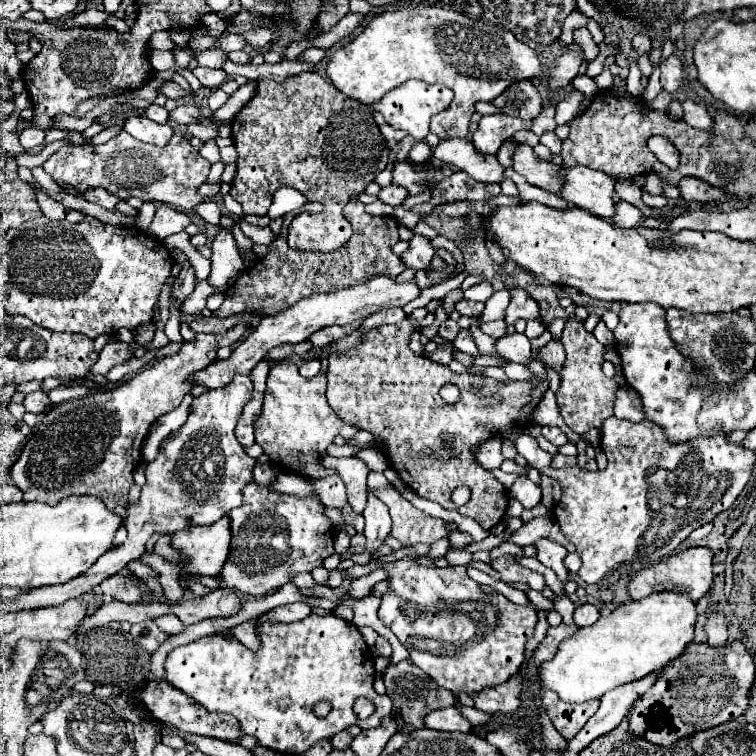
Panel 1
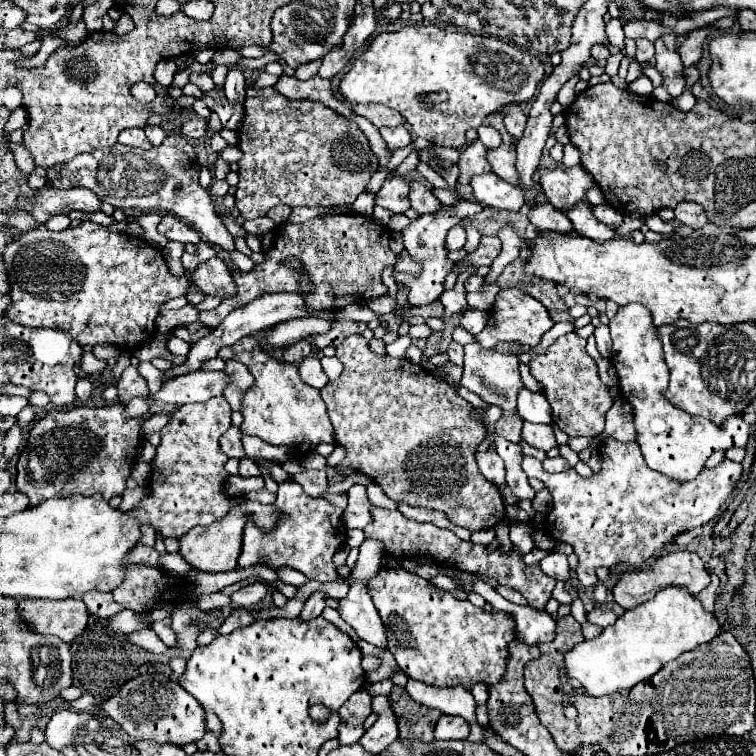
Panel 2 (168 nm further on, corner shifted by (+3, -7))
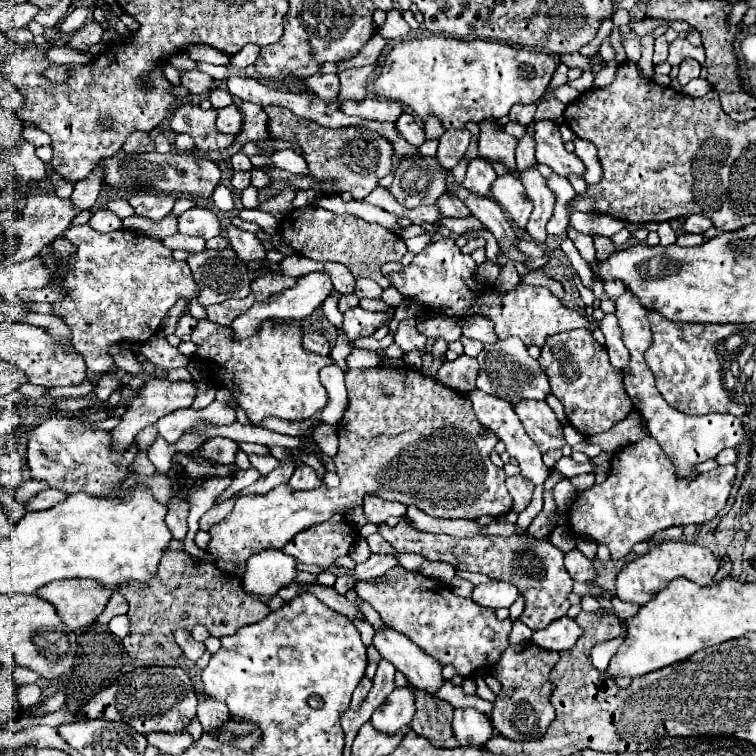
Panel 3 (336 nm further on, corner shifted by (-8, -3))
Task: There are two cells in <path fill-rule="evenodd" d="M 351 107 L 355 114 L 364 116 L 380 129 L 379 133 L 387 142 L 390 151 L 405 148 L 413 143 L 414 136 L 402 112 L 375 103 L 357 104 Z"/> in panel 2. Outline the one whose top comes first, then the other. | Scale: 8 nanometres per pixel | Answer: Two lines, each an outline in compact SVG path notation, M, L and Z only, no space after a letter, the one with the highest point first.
M369 103L352 105L351 107L355 114L364 116L364 118L372 122L379 129L384 127L409 127L405 115L394 110L394 108L389 108L389 106Z
M384 127L379 130L379 133L381 133L383 140L387 142L390 151L397 150L398 148L405 148L413 143L414 139L409 127Z

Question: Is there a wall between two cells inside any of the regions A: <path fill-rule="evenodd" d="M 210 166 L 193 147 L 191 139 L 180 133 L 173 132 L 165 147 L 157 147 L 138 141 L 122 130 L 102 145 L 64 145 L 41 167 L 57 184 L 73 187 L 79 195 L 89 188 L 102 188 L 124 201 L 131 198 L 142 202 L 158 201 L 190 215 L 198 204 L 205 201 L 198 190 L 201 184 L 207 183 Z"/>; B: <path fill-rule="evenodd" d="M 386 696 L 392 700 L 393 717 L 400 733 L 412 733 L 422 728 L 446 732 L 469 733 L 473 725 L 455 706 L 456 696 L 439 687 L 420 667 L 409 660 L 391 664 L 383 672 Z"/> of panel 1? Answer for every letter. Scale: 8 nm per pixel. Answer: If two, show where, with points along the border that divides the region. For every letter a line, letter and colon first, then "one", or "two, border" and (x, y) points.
A: one
B: two, border (454, 706), (450, 705), (430, 712), (424, 718), (425, 727)

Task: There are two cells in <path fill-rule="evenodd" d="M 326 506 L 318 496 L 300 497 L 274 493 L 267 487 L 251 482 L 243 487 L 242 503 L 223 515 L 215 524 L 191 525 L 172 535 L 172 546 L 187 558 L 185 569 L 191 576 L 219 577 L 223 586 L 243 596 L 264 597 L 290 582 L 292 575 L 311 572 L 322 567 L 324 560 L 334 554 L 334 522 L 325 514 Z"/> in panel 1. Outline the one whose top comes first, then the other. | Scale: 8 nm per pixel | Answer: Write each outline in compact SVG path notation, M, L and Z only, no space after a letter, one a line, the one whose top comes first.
M251 482L243 487L242 503L228 512L231 520L230 554L221 570L219 581L223 586L243 596L264 597L290 582L292 575L311 572L322 567L324 560L334 554L334 522L325 514L326 506L318 496L300 497L294 494L274 493L267 487Z
M223 515L215 524L200 526L191 525L172 535L172 546L183 553L187 558L185 569L191 576L219 577L222 568L230 554L231 520L229 515Z

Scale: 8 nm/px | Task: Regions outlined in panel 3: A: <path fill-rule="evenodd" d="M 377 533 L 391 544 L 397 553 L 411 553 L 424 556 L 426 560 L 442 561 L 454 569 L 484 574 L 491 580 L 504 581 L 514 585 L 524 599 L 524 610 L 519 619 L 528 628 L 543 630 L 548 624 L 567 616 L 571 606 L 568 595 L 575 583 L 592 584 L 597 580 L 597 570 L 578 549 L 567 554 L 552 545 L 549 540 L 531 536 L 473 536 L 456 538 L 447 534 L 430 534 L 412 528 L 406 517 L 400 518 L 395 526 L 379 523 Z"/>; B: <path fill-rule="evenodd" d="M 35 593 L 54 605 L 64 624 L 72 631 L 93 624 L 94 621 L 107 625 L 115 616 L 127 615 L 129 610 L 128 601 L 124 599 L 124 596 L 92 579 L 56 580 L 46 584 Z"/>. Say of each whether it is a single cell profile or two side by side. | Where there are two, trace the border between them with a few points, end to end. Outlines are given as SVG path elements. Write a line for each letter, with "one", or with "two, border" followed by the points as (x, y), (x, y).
A: two, border (565, 554), (563, 565), (567, 574), (575, 582)
B: two, border (113, 591), (97, 616), (97, 620)

